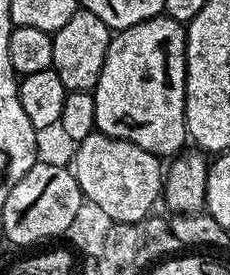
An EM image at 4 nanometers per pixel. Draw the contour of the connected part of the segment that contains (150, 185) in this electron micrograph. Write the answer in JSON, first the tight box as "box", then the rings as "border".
{"box":[71,130,163,223],"border":[[[94,130],[82,143],[76,144],[71,170],[78,182],[84,198],[94,203],[113,223],[134,223],[140,219],[150,218],[152,209],[163,195],[163,163],[160,158],[147,149],[139,149],[131,141],[123,141],[115,137],[107,137],[102,131]]]}

